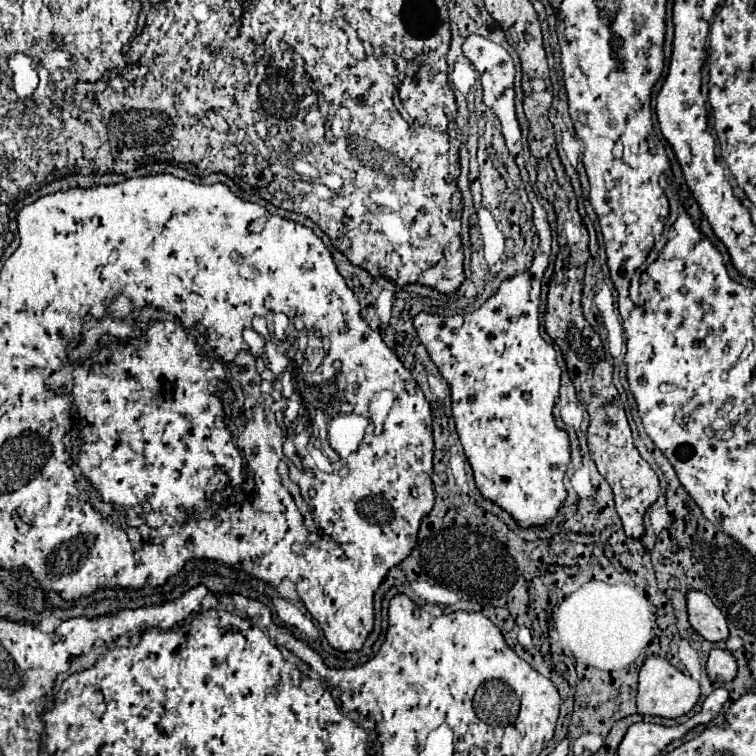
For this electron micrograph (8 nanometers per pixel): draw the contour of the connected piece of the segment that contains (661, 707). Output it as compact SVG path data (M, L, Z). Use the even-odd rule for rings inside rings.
M651 654L645 658L639 670L639 692L637 692L637 710L643 716L661 716L661 718L677 718L687 714L699 700L699 684L685 676L681 670L671 666L663 656Z

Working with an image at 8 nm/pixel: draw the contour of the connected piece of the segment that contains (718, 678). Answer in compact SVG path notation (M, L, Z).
M713 648L707 658L707 676L713 682L729 682L737 674L737 662L735 658L721 648Z

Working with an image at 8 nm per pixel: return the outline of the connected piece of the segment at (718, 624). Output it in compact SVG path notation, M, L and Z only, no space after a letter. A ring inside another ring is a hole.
M697 590L687 592L687 612L689 612L689 624L705 640L719 642L729 636L723 612L711 602L711 598L705 592Z

